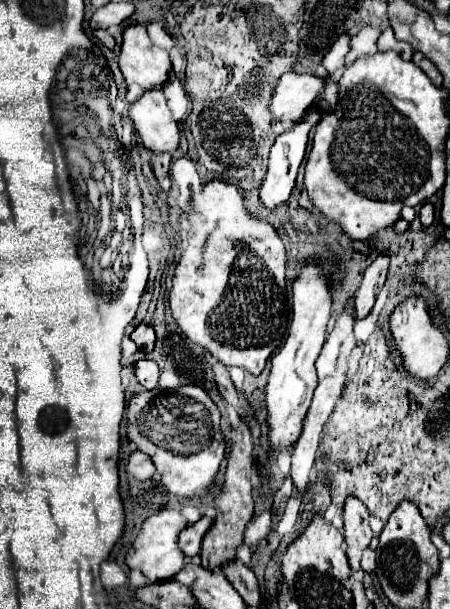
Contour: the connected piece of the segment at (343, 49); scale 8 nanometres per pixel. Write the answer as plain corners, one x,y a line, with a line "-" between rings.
342,35
332,45
332,49
324,55
324,59
322,59
322,67
328,71
328,75
336,75
340,71
340,67
344,65
344,57
346,57
348,51
350,51
350,37

